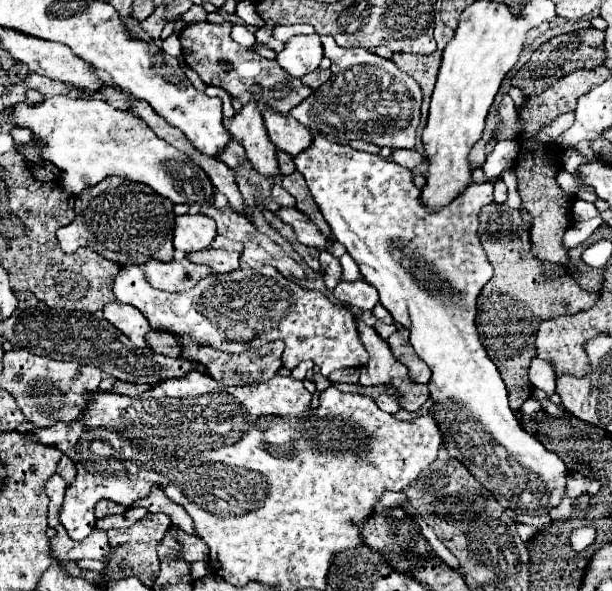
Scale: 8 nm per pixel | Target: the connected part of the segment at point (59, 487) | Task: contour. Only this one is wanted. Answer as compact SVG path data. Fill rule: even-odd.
M53 475L53 477L47 481L47 485L45 485L47 495L49 495L47 523L49 523L49 527L53 527L53 529L59 527L59 517L57 517L57 513L59 513L63 495L65 495L65 487L67 487L67 483L65 483L65 479L61 479L61 475Z

